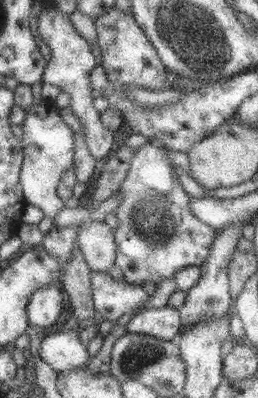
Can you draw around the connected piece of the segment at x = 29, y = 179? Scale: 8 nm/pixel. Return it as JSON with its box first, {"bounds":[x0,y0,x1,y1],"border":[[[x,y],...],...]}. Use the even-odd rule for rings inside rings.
{"bounds":[21,99,77,221],"border":[[[49,99],[33,103],[26,109],[23,127],[27,157],[21,178],[25,194],[32,205],[41,208],[54,221],[66,205],[66,200],[58,195],[58,188],[65,175],[76,167],[77,129],[65,120],[63,109]]]}

